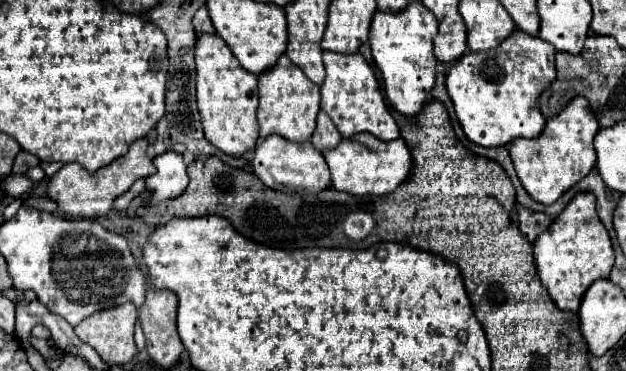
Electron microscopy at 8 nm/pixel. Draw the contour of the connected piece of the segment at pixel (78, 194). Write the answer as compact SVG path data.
M139 139L139 141L131 143L129 151L123 157L115 159L107 167L97 169L95 173L85 171L77 163L63 165L49 181L47 195L49 195L49 199L53 199L57 203L61 213L67 217L83 217L83 219L105 217L111 211L113 201L119 195L123 195L135 183L137 177L149 177L151 173L153 173L153 161L147 157L147 139Z

